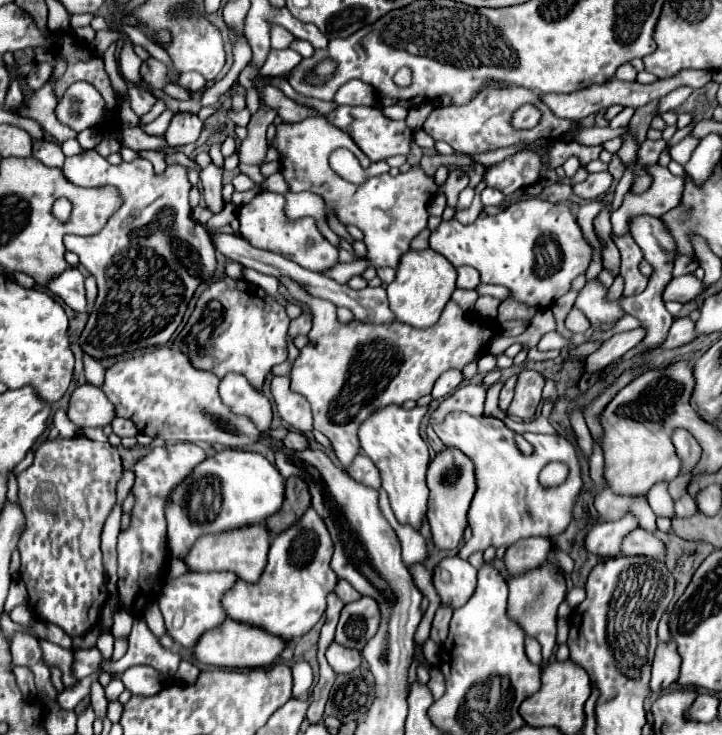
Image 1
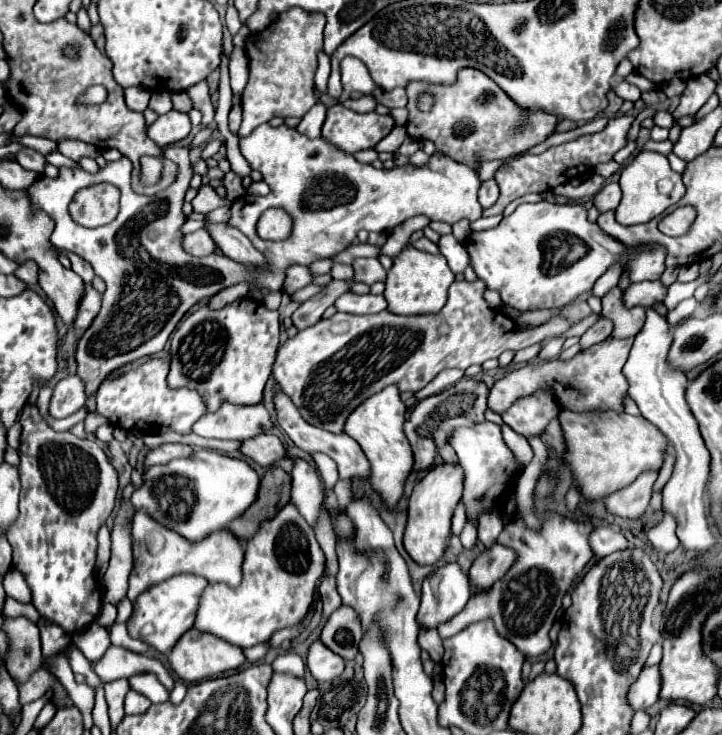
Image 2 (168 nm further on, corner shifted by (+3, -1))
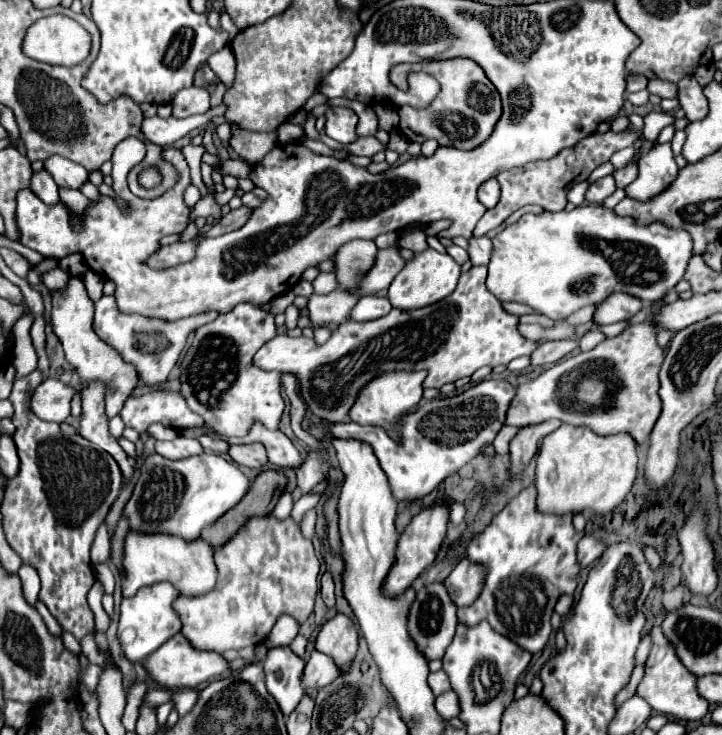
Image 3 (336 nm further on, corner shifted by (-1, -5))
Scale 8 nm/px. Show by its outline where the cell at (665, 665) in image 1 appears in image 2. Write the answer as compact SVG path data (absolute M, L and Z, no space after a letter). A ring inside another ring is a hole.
M644 667L640 677L632 683L630 691L628 691L628 705L634 711L640 709L648 709L658 701L658 693L660 693L660 673L654 667Z

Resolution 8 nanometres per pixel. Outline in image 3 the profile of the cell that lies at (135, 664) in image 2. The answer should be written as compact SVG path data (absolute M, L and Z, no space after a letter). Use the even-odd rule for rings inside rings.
M188 689L188 693L172 693L172 699L170 701L176 705L176 709L178 709L180 715L186 715L188 709L194 707L196 699L198 699L198 691Z

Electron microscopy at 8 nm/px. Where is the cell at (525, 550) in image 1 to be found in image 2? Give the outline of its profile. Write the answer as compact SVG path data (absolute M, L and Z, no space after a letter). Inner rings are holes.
M492 545L484 549L468 569L470 585L478 591L486 591L488 587L492 587L496 579L500 579L500 575L504 575L504 571L508 571L514 557L516 555L512 549L500 545Z

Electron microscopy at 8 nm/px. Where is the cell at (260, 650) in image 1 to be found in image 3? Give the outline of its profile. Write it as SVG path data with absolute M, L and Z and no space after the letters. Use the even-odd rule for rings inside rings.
M182 633L174 635L156 653L152 653L144 661L144 667L150 671L150 675L154 677L156 683L160 683L162 687L168 687L168 689L194 689L196 685L206 683L208 679L230 671L230 663L220 653L200 651L200 649L192 647L192 643L188 643L188 639L184 639Z

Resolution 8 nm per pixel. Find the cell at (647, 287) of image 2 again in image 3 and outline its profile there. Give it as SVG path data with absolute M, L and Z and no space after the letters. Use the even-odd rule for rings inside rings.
M612 293L604 303L598 305L594 313L594 323L598 325L608 325L608 323L618 323L634 317L642 309L640 299L634 295L624 295L624 293Z

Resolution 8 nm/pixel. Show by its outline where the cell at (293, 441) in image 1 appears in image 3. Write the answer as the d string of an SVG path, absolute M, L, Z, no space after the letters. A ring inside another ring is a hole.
M250 443L250 445L232 445L230 457L242 467L264 467L268 463L268 455L262 447L262 443Z

